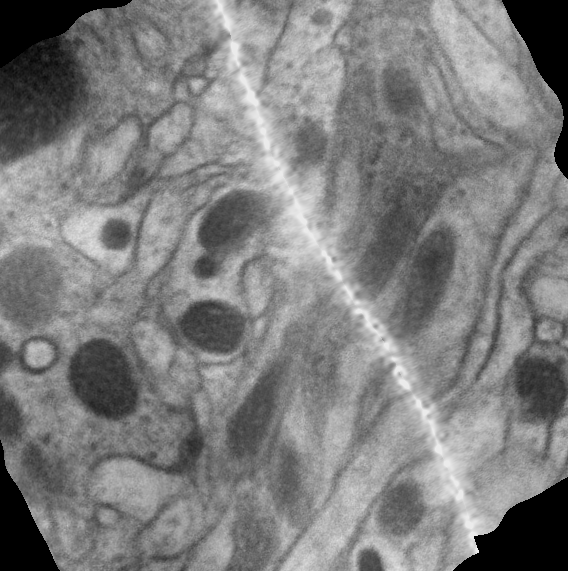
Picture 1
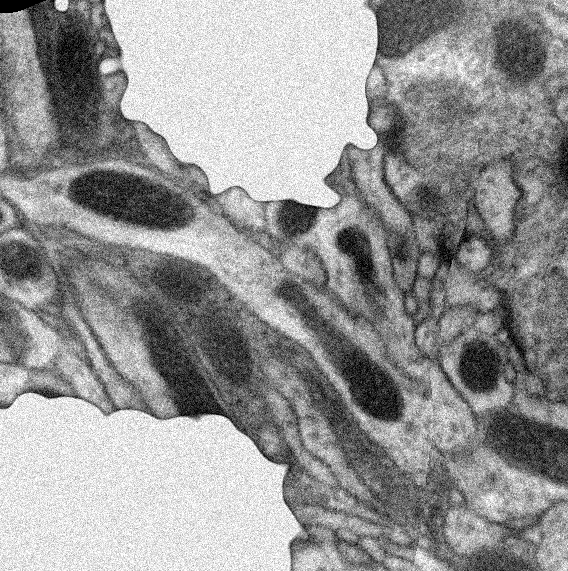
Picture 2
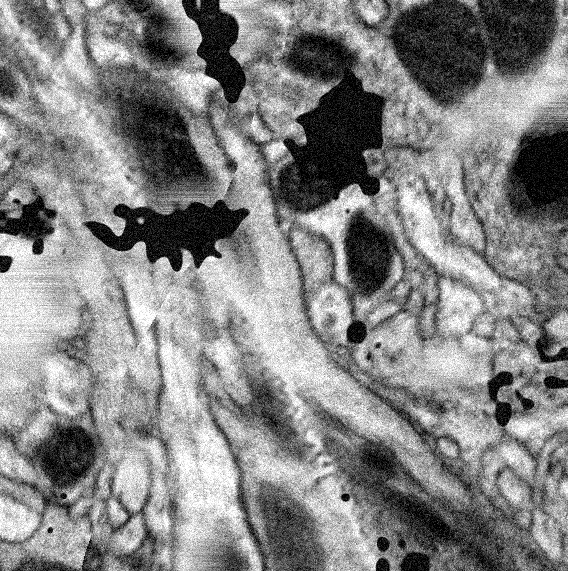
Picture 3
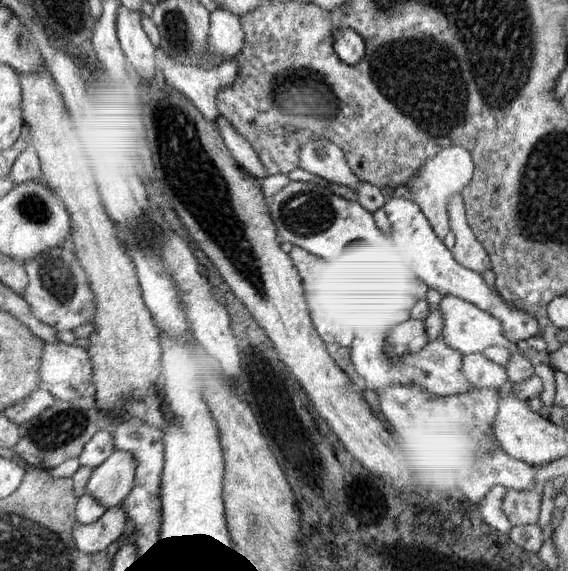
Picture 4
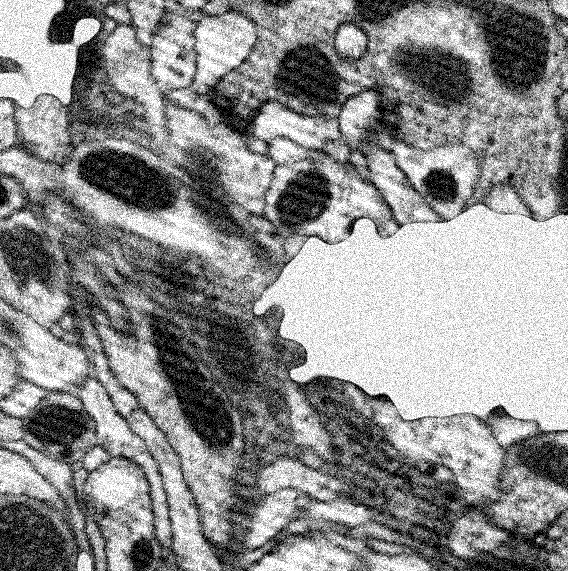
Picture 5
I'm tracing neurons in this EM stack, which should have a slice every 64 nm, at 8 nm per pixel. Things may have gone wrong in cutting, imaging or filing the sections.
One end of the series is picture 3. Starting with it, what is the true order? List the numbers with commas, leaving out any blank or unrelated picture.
3, 4, 1, 5, 2

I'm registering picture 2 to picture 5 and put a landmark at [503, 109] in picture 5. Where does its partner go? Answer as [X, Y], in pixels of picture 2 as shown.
[501, 104]

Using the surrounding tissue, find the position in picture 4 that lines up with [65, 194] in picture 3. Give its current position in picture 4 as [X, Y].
[70, 170]

